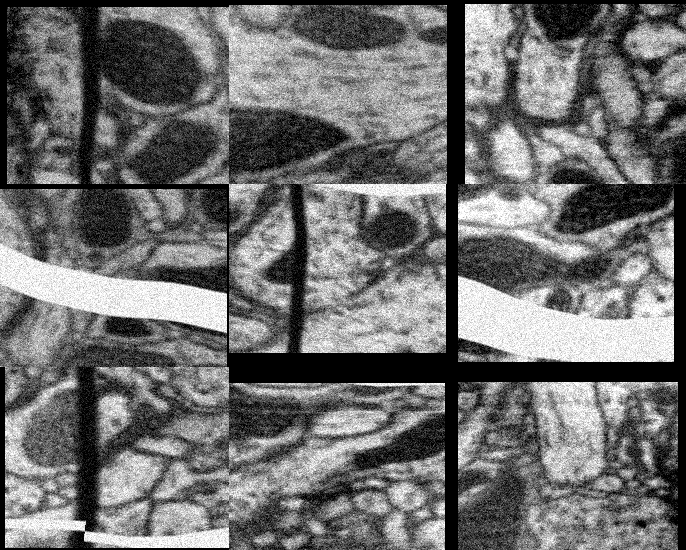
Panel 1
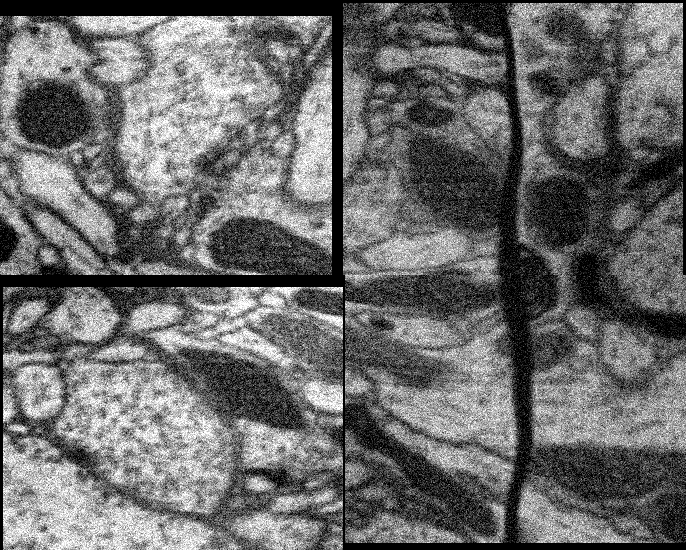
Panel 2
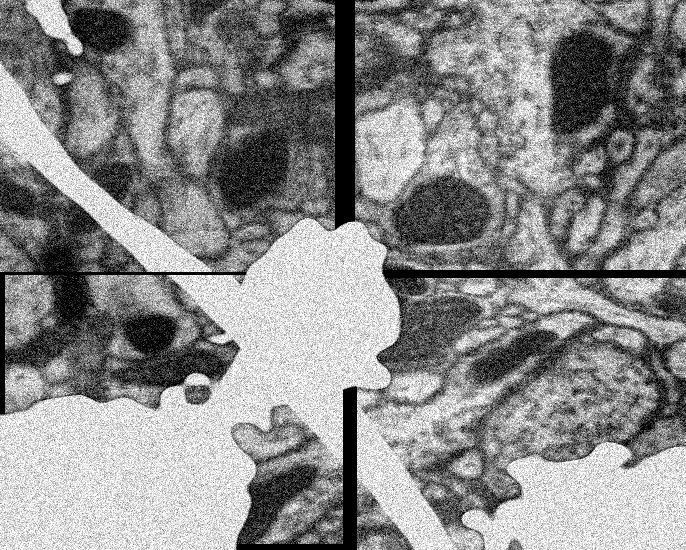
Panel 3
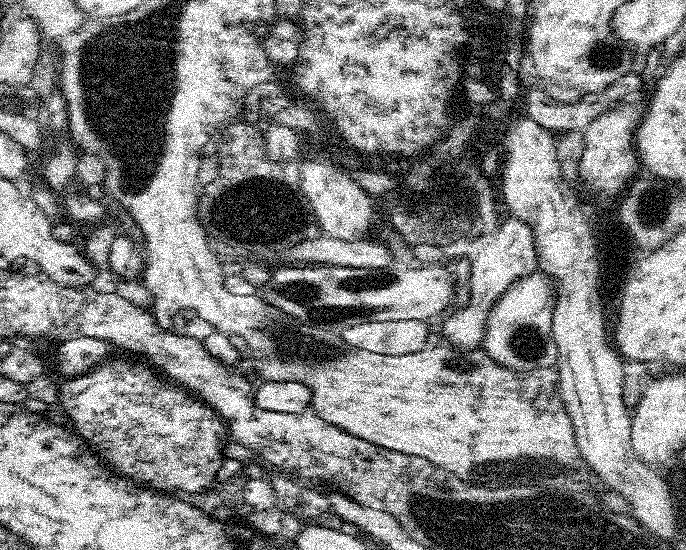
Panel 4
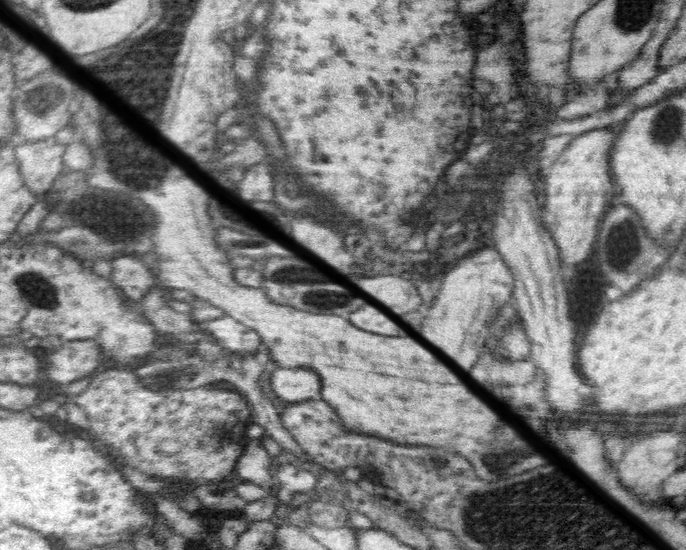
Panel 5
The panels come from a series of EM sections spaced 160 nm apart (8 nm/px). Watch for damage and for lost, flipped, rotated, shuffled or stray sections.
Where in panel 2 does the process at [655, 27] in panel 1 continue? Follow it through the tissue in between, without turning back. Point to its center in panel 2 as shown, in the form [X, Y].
[482, 67]

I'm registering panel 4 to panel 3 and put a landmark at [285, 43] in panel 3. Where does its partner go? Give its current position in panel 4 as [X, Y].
[406, 49]

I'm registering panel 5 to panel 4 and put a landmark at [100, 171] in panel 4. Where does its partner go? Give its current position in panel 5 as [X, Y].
[105, 161]

